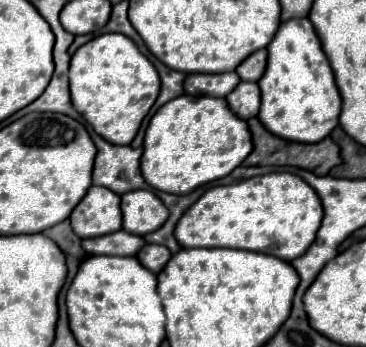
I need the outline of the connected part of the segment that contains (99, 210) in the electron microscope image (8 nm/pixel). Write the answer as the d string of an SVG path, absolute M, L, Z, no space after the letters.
M90 186L70 214L70 222L80 238L96 238L120 230L120 196L104 186Z

